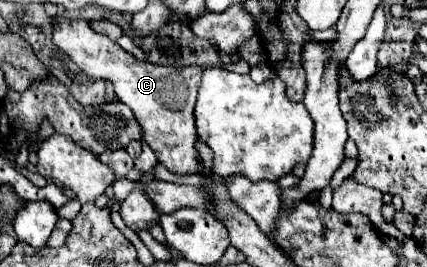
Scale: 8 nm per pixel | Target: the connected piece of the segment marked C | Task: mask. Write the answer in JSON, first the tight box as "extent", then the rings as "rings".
{"extent":[52,17,202,175],"rings":[[[56,17],[52,25],[52,43],[88,77],[110,79],[114,83],[116,97],[132,109],[142,129],[142,141],[156,153],[158,163],[176,175],[200,173],[202,163],[196,151],[198,133],[194,123],[194,103],[202,79],[200,67],[164,67],[138,61],[118,43],[96,33],[90,21],[84,19]]]}

